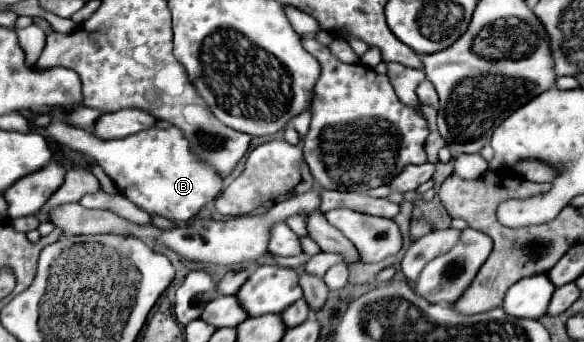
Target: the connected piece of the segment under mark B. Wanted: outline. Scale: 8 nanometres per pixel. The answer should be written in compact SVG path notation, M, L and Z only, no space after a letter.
M54 117L48 129L36 127L36 131L44 137L54 137L60 145L68 145L70 149L96 159L106 171L106 175L114 181L120 195L136 203L146 213L158 213L166 219L192 219L206 203L216 199L216 195L224 187L222 177L218 177L218 173L212 171L212 167L200 163L196 155L192 155L192 151L188 149L188 141L176 127L150 127L124 139L102 141L96 139L90 131L74 129L62 123L58 117Z

